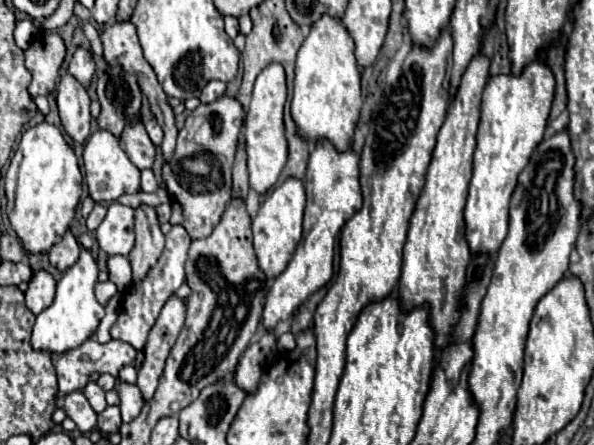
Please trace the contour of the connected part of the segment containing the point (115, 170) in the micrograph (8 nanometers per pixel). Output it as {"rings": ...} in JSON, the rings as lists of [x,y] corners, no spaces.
{"rings":[[[98,129],[90,135],[84,147],[84,169],[86,183],[94,201],[114,201],[122,193],[138,193],[140,191],[140,169],[126,157],[120,147],[120,139],[110,131]]]}

